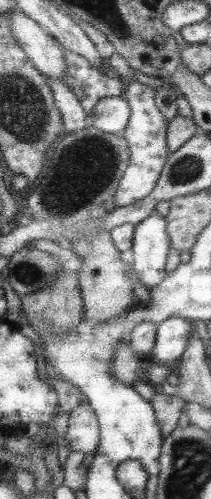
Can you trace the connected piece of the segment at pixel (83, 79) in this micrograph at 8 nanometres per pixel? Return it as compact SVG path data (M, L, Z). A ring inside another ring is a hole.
M63 53L63 83L77 97L85 116L91 111L99 99L121 96L125 80L111 73L106 65L102 69L91 67L83 56L74 53Z

